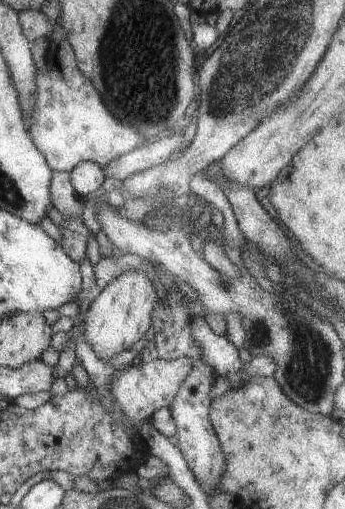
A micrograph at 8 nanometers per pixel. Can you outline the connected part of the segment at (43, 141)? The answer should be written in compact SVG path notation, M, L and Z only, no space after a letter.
M54 49L54 57L50 57L50 61L45 61L45 64L44 70L35 70L35 104L28 121L28 133L51 171L70 172L76 163L84 160L94 161L103 168L117 157L146 143L145 137L135 127L121 122L104 105L90 80L74 65L70 49L62 49L62 53Z

